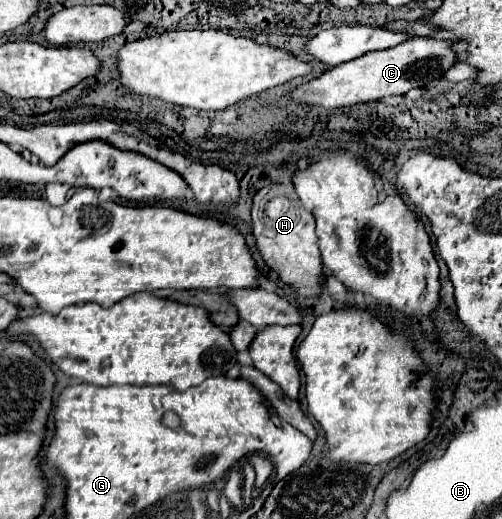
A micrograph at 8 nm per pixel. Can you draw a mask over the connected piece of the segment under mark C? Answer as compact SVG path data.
M413 36L391 50L365 54L363 58L355 58L347 64L327 70L323 76L291 92L291 98L315 106L325 106L325 108L341 108L341 106L353 106L369 100L383 100L385 96L405 94L411 88L425 88L429 82L435 80L435 70L439 80L451 66L455 66L455 62L457 62L457 54L453 50L451 40Z

